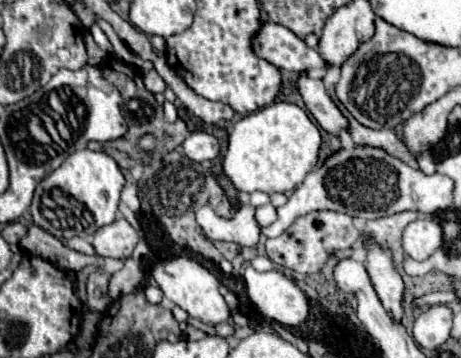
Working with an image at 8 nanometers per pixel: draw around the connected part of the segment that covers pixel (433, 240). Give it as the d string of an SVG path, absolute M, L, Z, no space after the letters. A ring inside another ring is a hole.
M418 218L404 228L402 246L408 256L414 260L426 260L444 244L442 228L436 220Z

